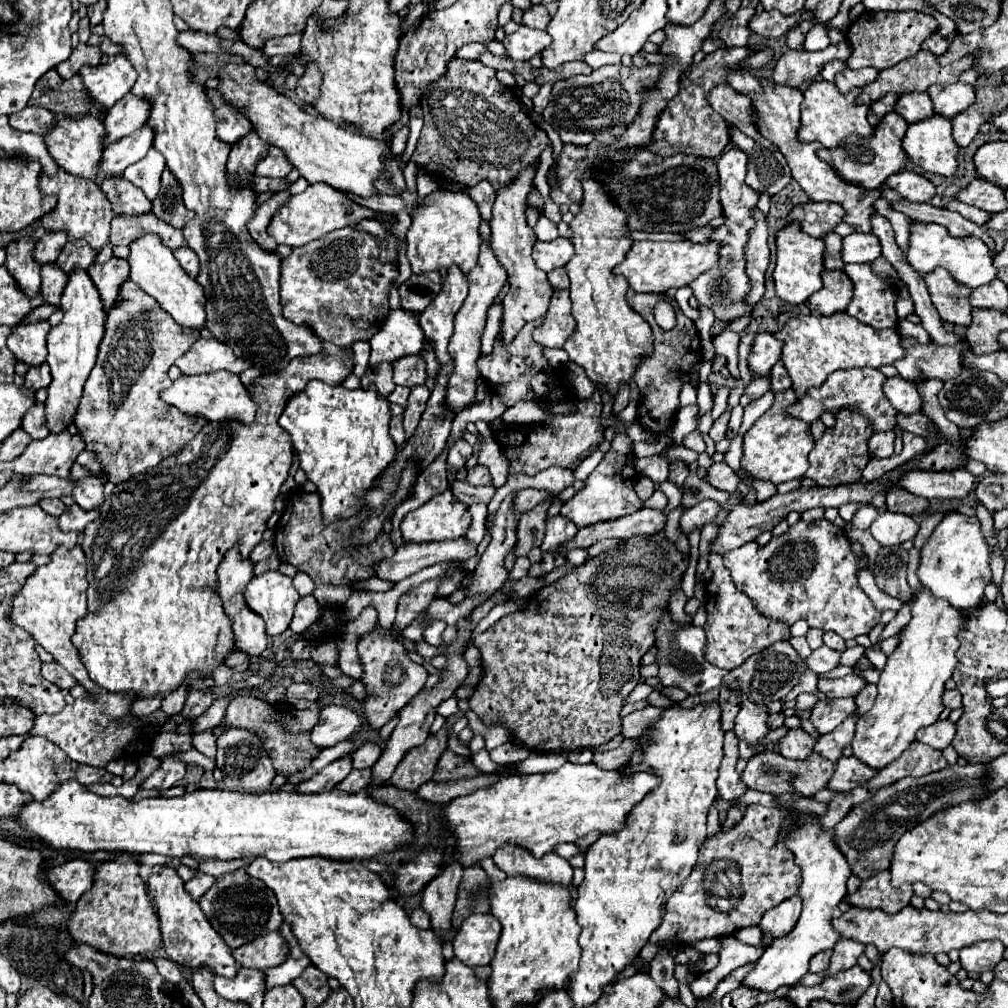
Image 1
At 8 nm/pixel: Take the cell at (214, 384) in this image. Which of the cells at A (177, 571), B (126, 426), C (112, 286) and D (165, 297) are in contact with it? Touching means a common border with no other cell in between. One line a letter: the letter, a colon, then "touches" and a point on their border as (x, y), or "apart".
A: touches (237, 418)
B: touches (177, 407)
C: apart
D: apart

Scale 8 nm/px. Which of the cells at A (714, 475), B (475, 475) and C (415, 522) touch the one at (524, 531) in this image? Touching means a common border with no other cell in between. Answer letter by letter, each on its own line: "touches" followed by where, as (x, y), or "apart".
A: apart
B: apart
C: apart

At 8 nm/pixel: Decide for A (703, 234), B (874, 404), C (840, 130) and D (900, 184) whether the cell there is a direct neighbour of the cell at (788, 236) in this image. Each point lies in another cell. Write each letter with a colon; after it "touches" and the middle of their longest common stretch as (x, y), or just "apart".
A: apart
B: apart
C: apart
D: apart

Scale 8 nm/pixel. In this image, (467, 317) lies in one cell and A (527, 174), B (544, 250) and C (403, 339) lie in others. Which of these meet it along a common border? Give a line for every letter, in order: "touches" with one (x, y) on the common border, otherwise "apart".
A: touches (497, 260)
B: apart
C: apart

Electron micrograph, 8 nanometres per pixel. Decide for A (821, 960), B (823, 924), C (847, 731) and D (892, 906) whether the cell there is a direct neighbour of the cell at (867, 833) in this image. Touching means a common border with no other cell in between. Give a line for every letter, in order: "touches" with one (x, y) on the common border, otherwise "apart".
A: apart
B: touches (841, 852)
C: apart
D: touches (875, 872)

